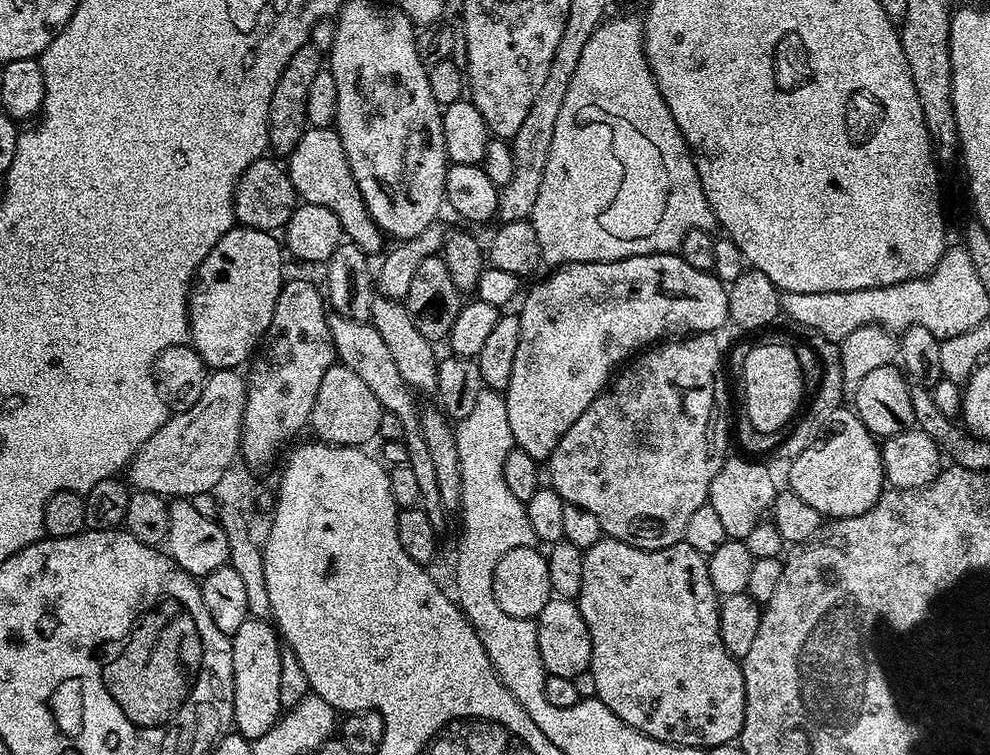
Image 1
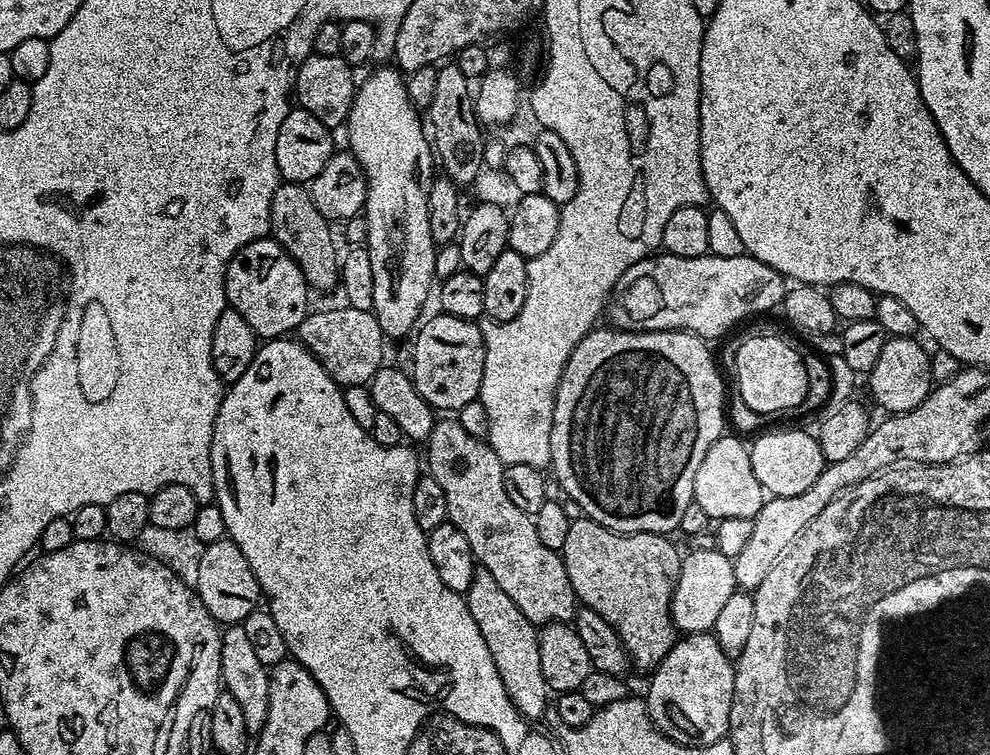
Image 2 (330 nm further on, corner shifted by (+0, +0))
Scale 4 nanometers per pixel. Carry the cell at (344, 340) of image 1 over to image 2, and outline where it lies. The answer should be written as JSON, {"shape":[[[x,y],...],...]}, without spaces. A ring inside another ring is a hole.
{"shape":[[[282,182],[276,188],[276,193],[274,194],[274,198],[272,199],[272,205],[270,206],[270,214],[272,215],[272,226],[270,229],[271,235],[274,237],[275,240],[277,240],[277,242],[279,242],[279,244],[281,244],[281,246],[285,248],[285,250],[290,254],[290,258],[302,270],[302,274],[306,278],[306,282],[308,283],[309,289],[316,291],[317,288],[317,290],[320,292],[328,292],[331,290],[331,288],[335,289],[340,283],[340,260],[338,259],[338,252],[336,256],[336,240],[334,237],[332,237],[333,225],[322,214],[318,214],[318,206],[314,206],[311,191],[309,191],[309,189],[302,184]]]}

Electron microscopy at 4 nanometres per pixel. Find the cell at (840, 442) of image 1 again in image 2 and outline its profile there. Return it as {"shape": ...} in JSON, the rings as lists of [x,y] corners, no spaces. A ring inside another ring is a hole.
{"shape":[[[788,428],[785,432],[768,432],[764,430],[755,437],[756,441],[750,444],[750,462],[754,466],[754,475],[758,478],[758,482],[764,488],[765,493],[769,497],[773,496],[793,496],[794,494],[802,494],[802,490],[806,490],[816,481],[818,474],[822,474],[825,466],[825,458],[822,454],[819,439],[815,435],[812,436],[808,432],[803,432],[800,428]]]}

